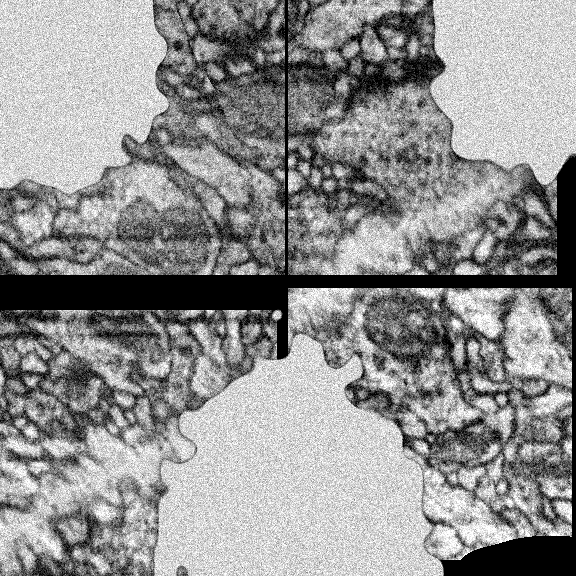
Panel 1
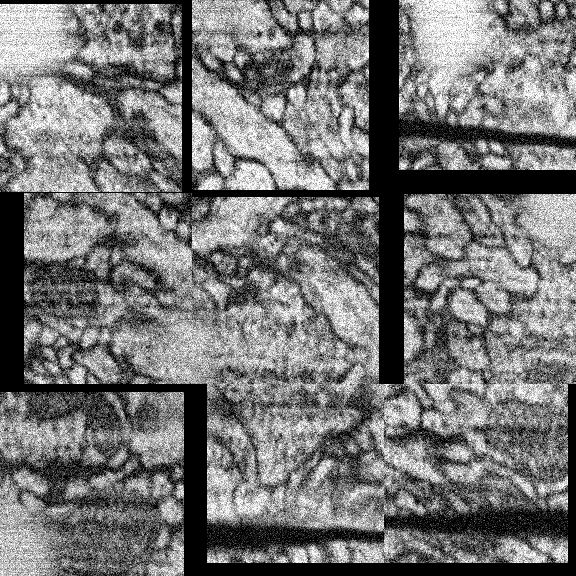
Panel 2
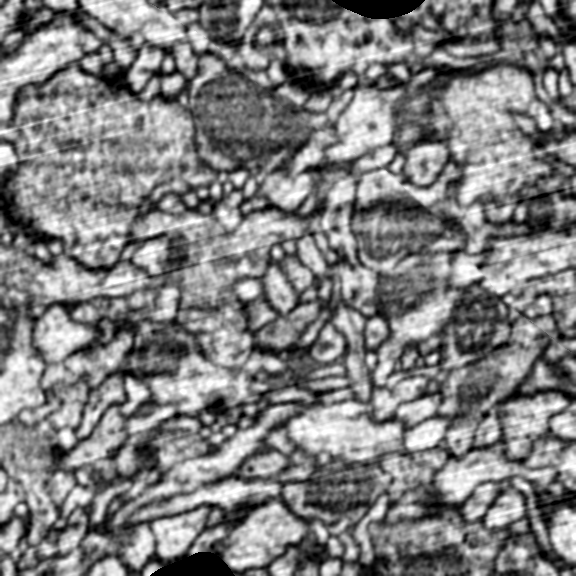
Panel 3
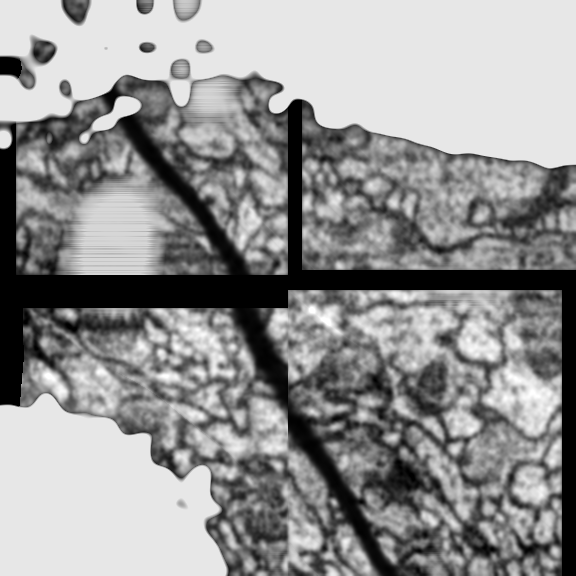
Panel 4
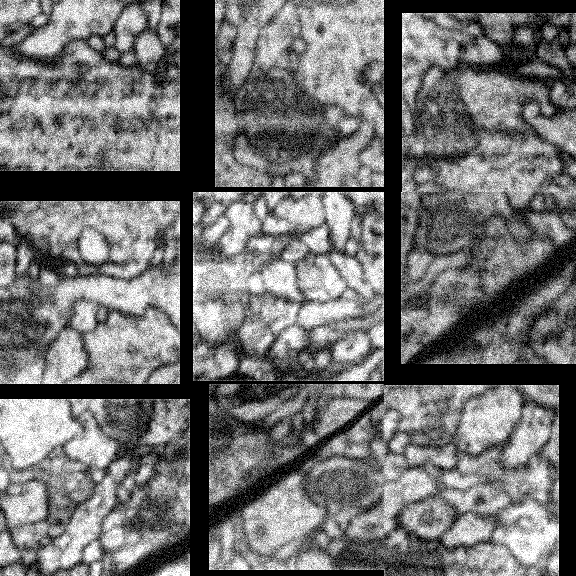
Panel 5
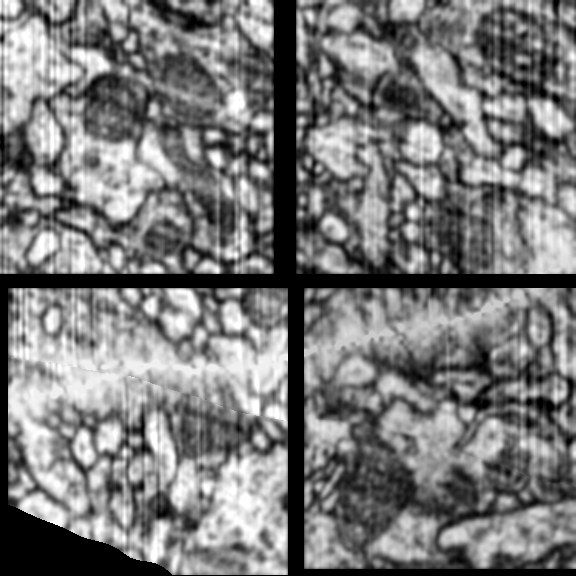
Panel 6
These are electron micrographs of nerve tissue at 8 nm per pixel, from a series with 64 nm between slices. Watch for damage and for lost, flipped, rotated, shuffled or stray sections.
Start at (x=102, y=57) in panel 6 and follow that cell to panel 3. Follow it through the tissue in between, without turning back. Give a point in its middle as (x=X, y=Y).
(x=73, y=398)

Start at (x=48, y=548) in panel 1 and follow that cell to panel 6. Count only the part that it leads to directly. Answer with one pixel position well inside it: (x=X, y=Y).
(x=549, y=115)

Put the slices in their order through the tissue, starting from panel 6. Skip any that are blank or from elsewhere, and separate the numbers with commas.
6, 5, 4, 3, 2, 1

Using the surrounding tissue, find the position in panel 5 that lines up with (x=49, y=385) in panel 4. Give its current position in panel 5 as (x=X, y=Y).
(x=551, y=319)

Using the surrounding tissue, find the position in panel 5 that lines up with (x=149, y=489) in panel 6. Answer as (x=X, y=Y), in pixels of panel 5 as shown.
(x=235, y=30)

